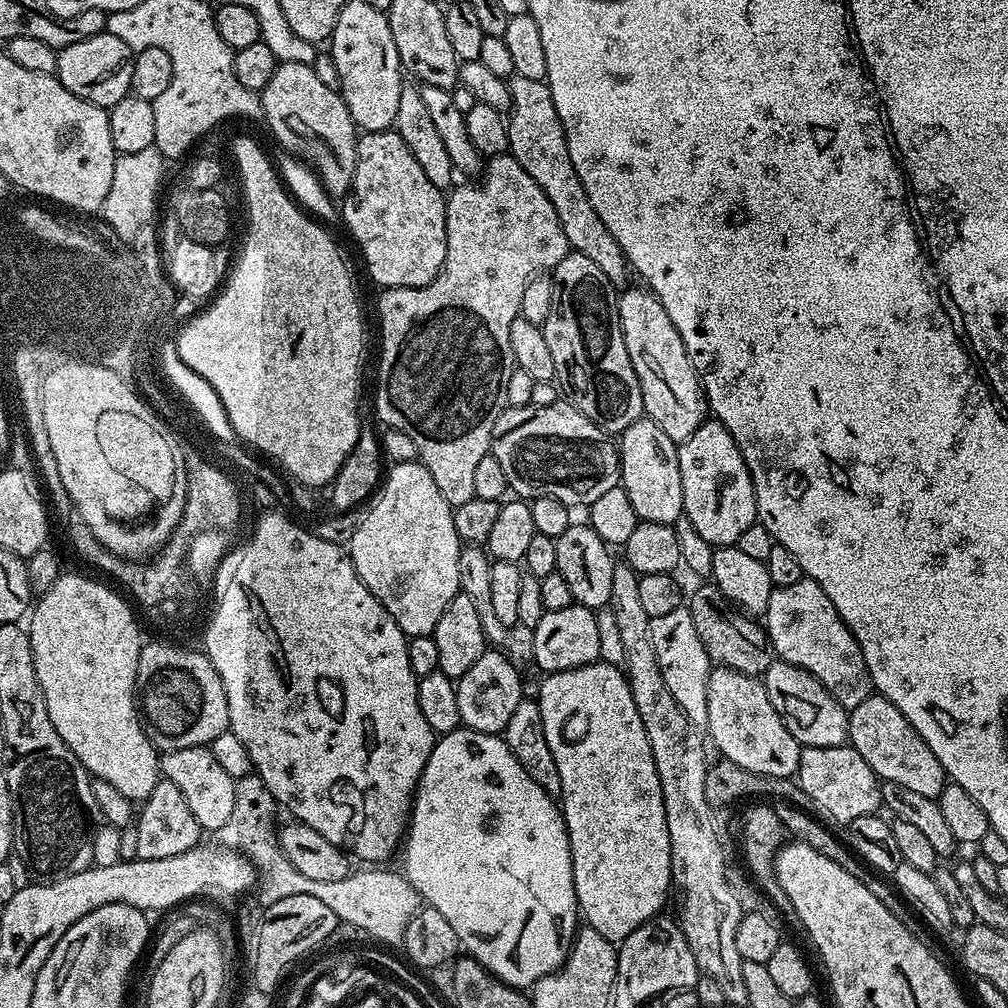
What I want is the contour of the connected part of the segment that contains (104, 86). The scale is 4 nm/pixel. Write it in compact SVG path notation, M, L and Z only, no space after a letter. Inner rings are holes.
M102 31L94 38L86 38L83 42L74 42L74 46L59 49L56 54L57 80L70 90L70 94L78 94L86 102L94 106L111 110L123 96L132 90L132 75L134 50L122 42L122 38L114 38L114 34Z

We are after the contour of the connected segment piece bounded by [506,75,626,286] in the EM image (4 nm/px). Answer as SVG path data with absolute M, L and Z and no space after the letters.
M513 75L508 80L510 90L510 111L508 122L508 152L542 186L542 194L550 198L554 211L558 213L558 222L562 222L562 231L568 239L568 247L573 252L586 254L602 274L614 286L625 283L624 268L626 261L622 246L606 230L606 222L598 218L594 206L590 206L590 198L586 198L586 190L582 186L582 178L578 178L578 170L574 170L574 162L570 162L570 150L566 146L566 134L562 122L558 118L558 110L554 110L554 98L550 94L544 80L522 78Z

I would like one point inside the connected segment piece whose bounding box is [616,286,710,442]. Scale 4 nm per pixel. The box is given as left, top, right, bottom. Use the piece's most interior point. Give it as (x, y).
(673, 397)

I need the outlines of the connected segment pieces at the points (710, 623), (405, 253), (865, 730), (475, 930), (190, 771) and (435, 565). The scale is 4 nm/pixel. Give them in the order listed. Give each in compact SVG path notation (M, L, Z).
M715 583L701 584L704 585L690 596L686 607L693 616L698 638L702 640L711 663L722 668L738 670L747 676L763 677L765 670L772 665L774 659L774 653L768 643L767 631L757 621L756 625L751 615L733 606L716 588Z
M394 130L365 132L357 139L354 178L343 204L342 224L356 239L364 264L381 289L421 288L442 270L446 258L445 193L426 178Z
M873 694L866 698L866 702L858 702L848 712L847 743L852 745L862 758L866 758L870 770L883 782L896 783L906 790L924 794L935 800L943 790L946 777L942 762L934 758L934 750L920 737L918 730L906 722L902 710L894 706L884 696Z
M458 727L453 732L443 733L437 739L436 745L430 750L430 758L426 758L426 764L420 775L420 781L416 787L416 794L412 798L412 815L409 819L406 829L406 839L402 844L402 856L404 852L404 868L402 867L402 875L410 882L410 886L414 886L414 890L418 890L421 901L427 907L438 910L439 913L450 922L451 929L460 939L460 948L467 955L473 956L484 969L493 972L503 984L509 984L512 988L521 990L531 989L533 984L541 980L543 976L549 976L550 973L556 972L564 964L564 959L568 957L568 951L572 949L572 942L578 927L578 905L576 902L576 891L574 890L574 870L572 869L572 855L570 854L570 838L568 831L564 825L564 813L558 807L557 801L550 794L546 794L546 790L542 790L542 786L538 786L538 782L534 782L534 778L530 778L530 774L526 774L526 770L522 770L522 762L518 762L518 758L514 758L514 754L510 750L510 746L504 741L503 735L493 734L490 732L479 732L473 728Z
M199 744L186 746L186 750L160 752L160 775L182 790L186 806L194 810L194 819L205 833L216 834L222 826L226 826L226 821L234 811L237 781L230 778L230 774L226 774L226 770L214 759L211 747Z
M411 460L410 462L402 462L401 464L392 464L389 469L389 472L387 469L386 475L383 477L374 499L367 505L367 508L369 507L368 513L365 511L361 515L358 522L358 530L354 530L354 538L350 545L352 565L356 567L356 573L359 574L360 581L372 591L374 598L378 598L378 602L382 602L382 606L392 615L394 622L398 622L398 626L403 630L405 636L409 638L414 636L430 636L436 631L438 618L442 618L442 610L446 610L446 606L456 597L456 593L460 591L458 558L460 557L462 541L458 530L454 530L453 507L446 502L446 498L442 498L442 490L438 490L438 486L434 486L434 478L430 478L430 470L426 470L424 464L416 460Z

